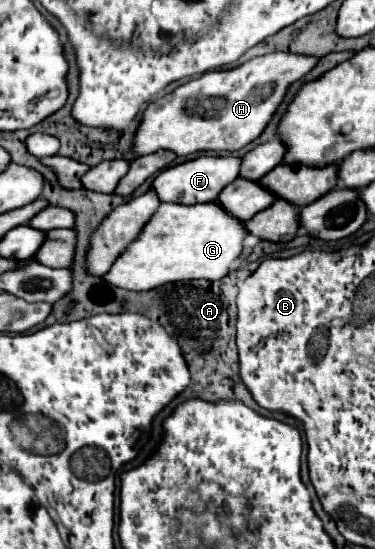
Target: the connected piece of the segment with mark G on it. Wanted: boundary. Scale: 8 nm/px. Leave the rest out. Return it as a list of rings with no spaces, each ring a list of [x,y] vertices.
[[[164,202],[156,210],[156,216],[144,226],[144,232],[126,248],[126,252],[112,264],[104,276],[118,288],[148,290],[166,282],[184,280],[220,280],[232,272],[234,262],[244,250],[244,238],[248,236],[246,222],[232,216],[220,202],[204,204],[176,204]]]

